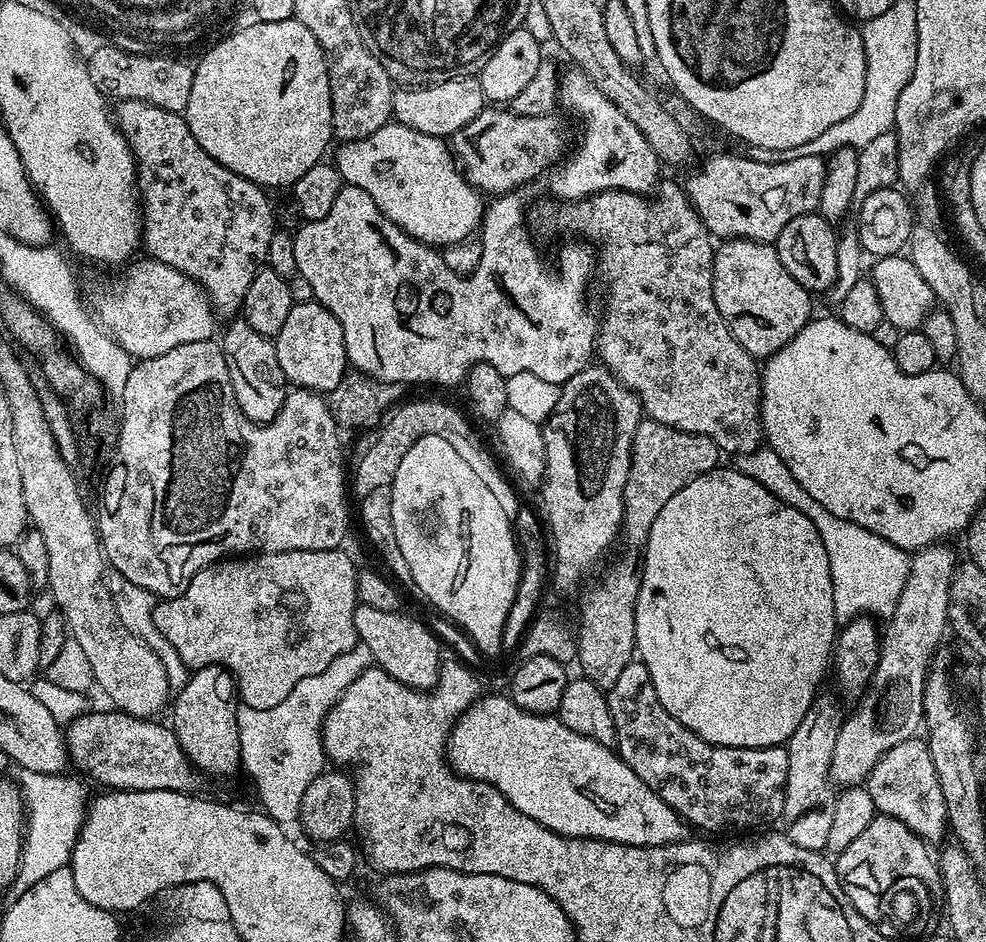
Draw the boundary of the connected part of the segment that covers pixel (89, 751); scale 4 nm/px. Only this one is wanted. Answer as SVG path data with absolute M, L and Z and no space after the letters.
M119 710L84 711L63 729L71 767L85 772L105 789L122 792L170 790L196 794L201 791L201 773L186 758L178 738L167 723L140 720Z

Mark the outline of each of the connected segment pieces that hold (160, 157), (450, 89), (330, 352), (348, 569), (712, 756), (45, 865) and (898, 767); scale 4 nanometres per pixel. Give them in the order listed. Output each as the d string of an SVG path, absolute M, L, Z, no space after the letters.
M122 100L115 105L114 119L128 140L136 159L138 199L142 209L142 248L151 259L166 262L200 285L217 317L232 318L244 307L244 295L254 282L254 274L267 261L272 225L269 193L222 166L190 134L183 115L137 100Z
M460 76L457 80L425 84L422 88L400 86L392 93L392 120L395 123L441 138L450 138L462 130L466 122L474 122L484 107L486 101L476 76Z
M310 299L305 304L293 303L290 315L280 333L275 336L274 343L278 366L282 366L284 379L296 388L327 394L334 390L334 386L338 386L338 382L342 382L342 378L349 371L342 326L338 326L338 318L334 318L334 314L316 303L315 299Z
M340 548L225 558L198 570L182 594L161 599L155 605L152 620L162 637L178 650L189 670L207 664L227 668L236 682L239 703L245 708L266 710L278 706L302 678L322 674L338 654L346 654L357 644L354 630L357 571L358 565Z
M634 658L629 662L626 670L622 670L622 675L614 681L614 686L607 688L606 695L610 706L610 714L614 717L614 730L616 731L615 751L620 759L626 762L626 766L630 766L630 770L634 770L634 774L638 774L638 778L642 778L642 782L646 782L646 786L650 786L650 790L654 790L654 794L658 794L658 798L662 798L662 802L670 805L683 818L685 824L693 829L701 828L704 832L732 832L735 828L756 828L752 830L760 830L763 829L760 828L763 824L772 824L775 820L777 823L783 817L784 799L786 798L786 770L788 769L787 747L719 748L716 744L706 742L701 736L694 734L686 726L682 726L682 722L678 722L678 718L674 718L670 714L670 710L666 710L666 706L662 706L662 702L654 690L654 682L650 678L650 670L646 670L646 666L639 658Z
M19 771L20 778L16 780L24 800L25 809L25 830L24 843L20 849L19 868L15 878L5 889L3 905L8 907L26 894L30 886L42 881L47 874L52 874L55 870L67 867L71 863L74 842L84 824L84 813L86 811L86 796L84 800L83 788L66 774L56 773L54 775L42 774L38 771Z
M923 739L898 742L894 750L886 750L868 776L866 787L879 815L906 822L906 826L929 845L939 845L945 839L944 832L946 836L949 831L946 798L942 798L942 786L938 786L938 774L934 774L934 758L930 758L930 750Z

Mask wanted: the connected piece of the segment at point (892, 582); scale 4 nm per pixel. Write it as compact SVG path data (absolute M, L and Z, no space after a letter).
M767 446L755 448L744 456L735 457L734 466L746 478L754 478L754 482L762 482L774 498L786 502L786 506L794 506L794 510L802 510L810 522L814 522L818 534L822 534L822 543L826 545L826 558L830 558L830 578L834 586L834 614L837 625L843 626L850 620L864 617L887 618L896 608L902 588L908 578L909 553L903 548L894 546L886 538L858 526L854 522L846 522L846 518L838 518L826 510L826 506L814 502L802 486L786 470L786 462L774 454Z

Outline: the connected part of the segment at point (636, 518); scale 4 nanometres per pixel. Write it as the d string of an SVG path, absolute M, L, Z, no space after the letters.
M641 419L634 434L632 465L626 478L623 531L639 538L647 537L654 518L658 518L658 510L662 510L662 506L682 490L682 486L717 467L720 459L720 447L710 442L710 438L671 428L657 420Z

